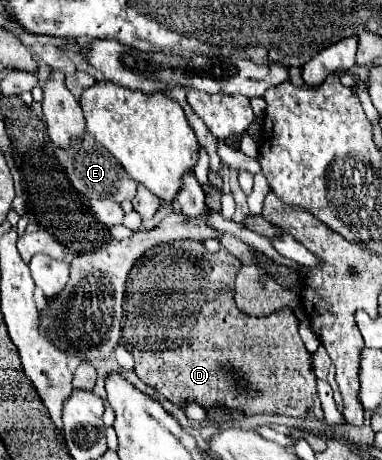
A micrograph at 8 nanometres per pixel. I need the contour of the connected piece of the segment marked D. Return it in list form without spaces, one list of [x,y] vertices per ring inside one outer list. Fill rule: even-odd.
[[[174,241],[170,245],[158,245],[148,249],[136,261],[126,281],[124,315],[120,321],[120,343],[136,361],[134,373],[146,385],[154,387],[164,399],[180,407],[186,403],[198,403],[204,409],[220,405],[226,409],[238,409],[246,415],[276,413],[324,419],[316,391],[312,355],[306,351],[298,335],[298,321],[294,313],[290,309],[282,309],[266,317],[244,315],[234,303],[234,279],[240,265],[242,263],[226,249],[208,253],[198,241]],[[228,365],[248,379],[248,393],[230,385]]]

